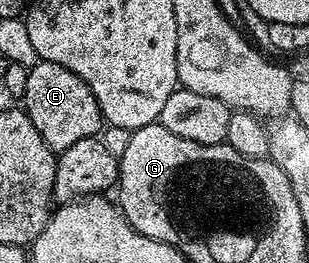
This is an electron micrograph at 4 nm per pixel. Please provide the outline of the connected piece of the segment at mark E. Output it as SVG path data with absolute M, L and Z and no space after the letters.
M38 60L29 69L23 108L31 123L35 123L35 131L43 135L43 143L58 155L71 147L71 143L79 143L79 139L97 137L103 128L99 103L95 95L91 95L91 87L87 87L79 75L67 71L67 67L59 67L59 63Z

